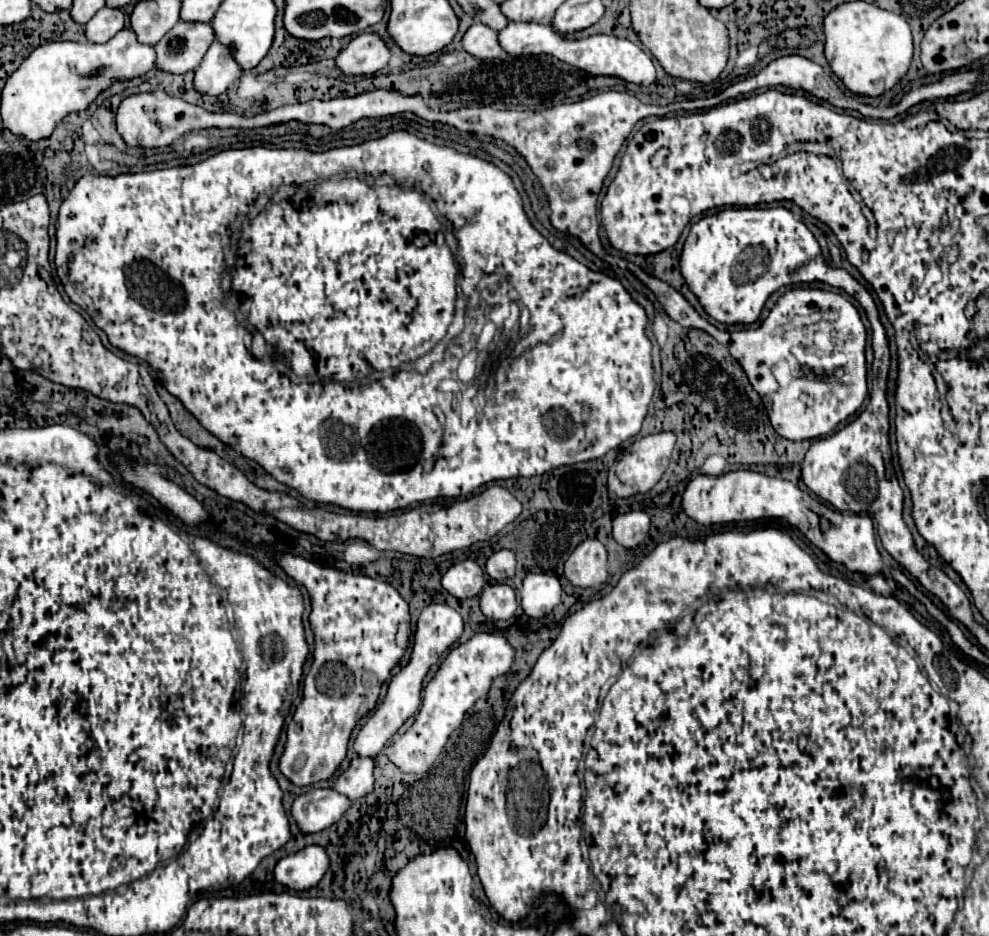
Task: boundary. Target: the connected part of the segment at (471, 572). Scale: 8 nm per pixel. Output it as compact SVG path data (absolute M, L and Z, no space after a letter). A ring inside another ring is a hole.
M471 559L455 563L441 579L443 589L449 591L457 599L467 599L467 597L479 595L481 589L483 589L483 583L485 583L483 571Z

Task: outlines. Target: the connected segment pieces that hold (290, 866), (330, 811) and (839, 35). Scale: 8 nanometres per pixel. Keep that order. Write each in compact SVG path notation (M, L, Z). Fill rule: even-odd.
M311 845L293 855L287 855L275 865L275 881L293 891L305 891L315 887L319 879L325 875L329 867L329 859L323 847Z
M313 789L299 795L291 805L291 815L301 833L317 833L339 821L351 807L351 799L333 789Z
M847 1L837 5L823 19L825 57L843 85L859 95L877 97L907 73L913 57L913 37L907 21L867 1Z

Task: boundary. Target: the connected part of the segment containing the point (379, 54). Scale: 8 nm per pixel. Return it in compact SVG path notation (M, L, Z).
M363 33L351 39L335 63L345 75L373 75L381 71L389 59L391 49L381 37L375 33Z

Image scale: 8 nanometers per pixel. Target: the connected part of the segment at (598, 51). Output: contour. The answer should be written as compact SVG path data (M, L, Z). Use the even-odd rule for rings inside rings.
M509 23L507 29L499 31L499 43L511 55L553 55L577 69L589 71L591 75L613 75L629 83L637 85L651 85L655 81L655 65L651 57L631 43L629 39L619 39L615 35L589 35L581 39L567 39L563 33L555 31L553 25L541 23Z

